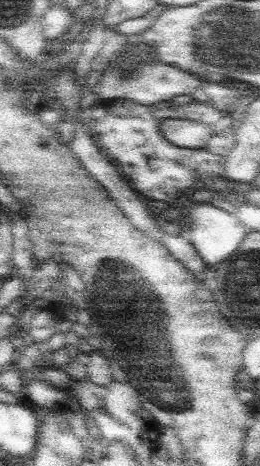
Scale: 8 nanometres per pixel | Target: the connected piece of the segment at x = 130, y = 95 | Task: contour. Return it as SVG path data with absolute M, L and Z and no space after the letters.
M144 59L144 61L146 63L140 67L140 71L132 73L130 77L122 77L120 71L106 69L98 81L98 87L94 89L96 97L102 101L120 101L124 97L124 99L136 101L144 107L150 107L150 105L156 105L162 101L172 101L178 95L190 95L190 93L202 89L202 81L198 81L190 73L184 73L172 65L162 63L162 61L154 61L154 59Z

